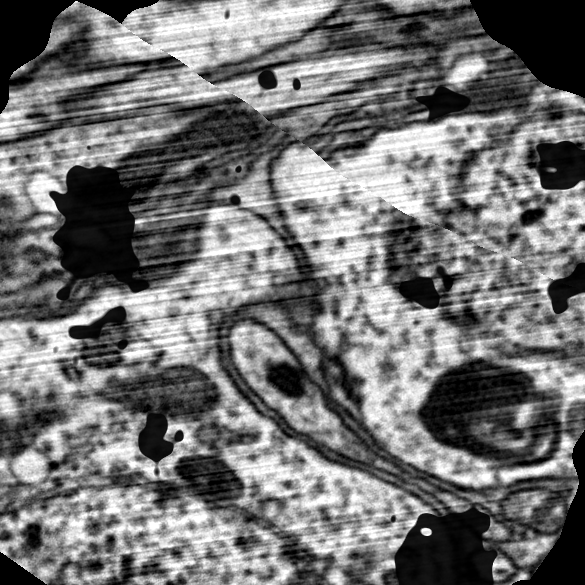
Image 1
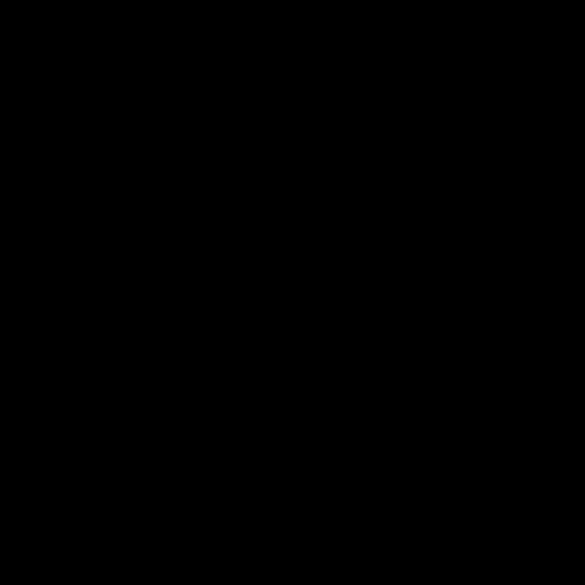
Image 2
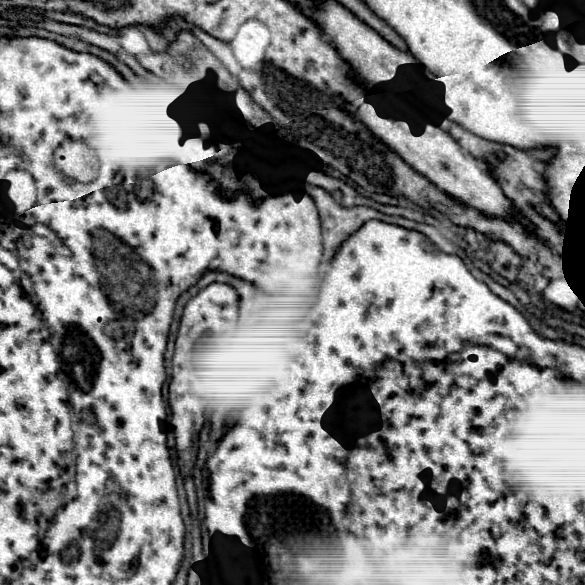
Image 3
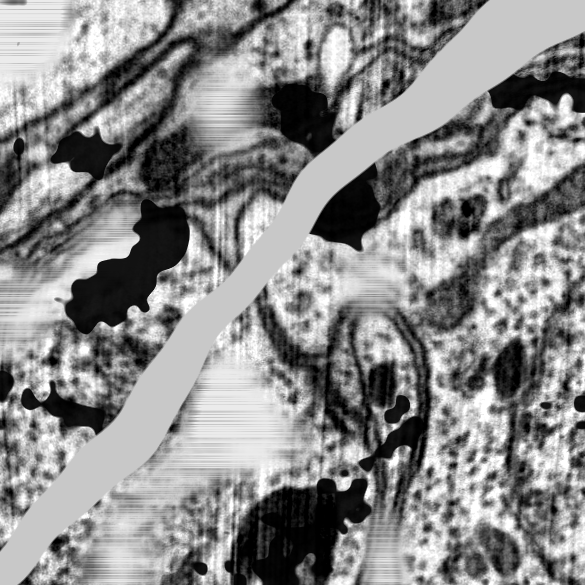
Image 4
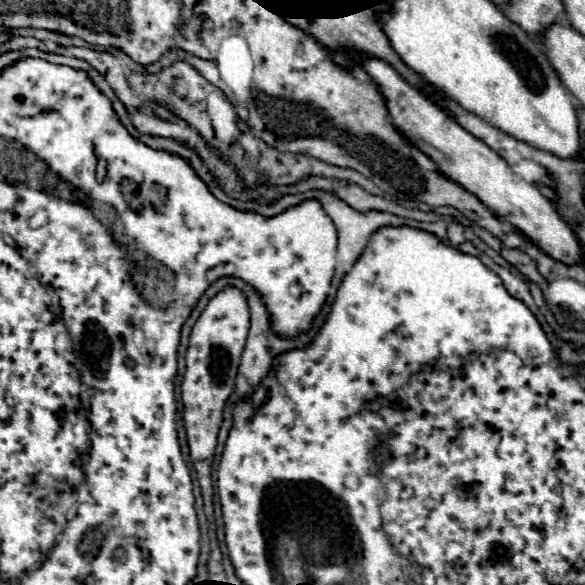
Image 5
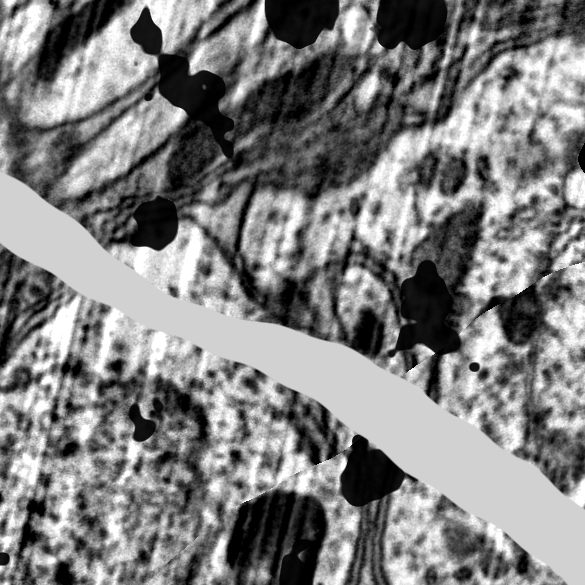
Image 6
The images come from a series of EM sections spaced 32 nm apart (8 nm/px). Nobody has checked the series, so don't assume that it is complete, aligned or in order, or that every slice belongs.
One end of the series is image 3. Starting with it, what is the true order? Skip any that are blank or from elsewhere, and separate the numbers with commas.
3, 6, 1, 5, 4

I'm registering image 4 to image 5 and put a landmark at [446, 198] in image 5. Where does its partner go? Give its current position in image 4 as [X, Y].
[124, 184]

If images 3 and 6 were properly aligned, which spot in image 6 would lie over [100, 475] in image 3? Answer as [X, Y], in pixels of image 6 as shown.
[502, 427]

